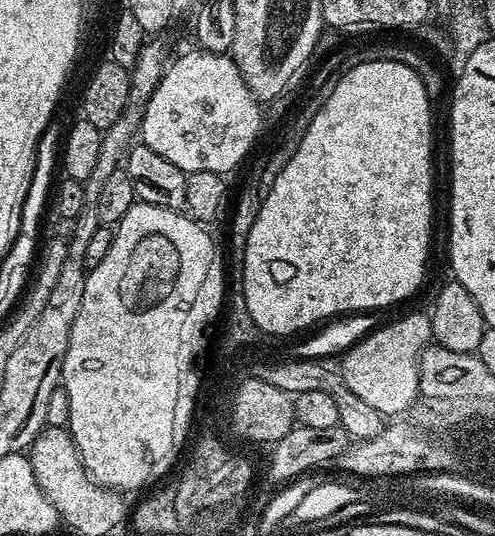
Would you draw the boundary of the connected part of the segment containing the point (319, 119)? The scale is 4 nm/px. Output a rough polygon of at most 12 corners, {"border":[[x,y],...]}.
{"border":[[361,60],[242,255],[261,335],[424,282],[433,103]]}

